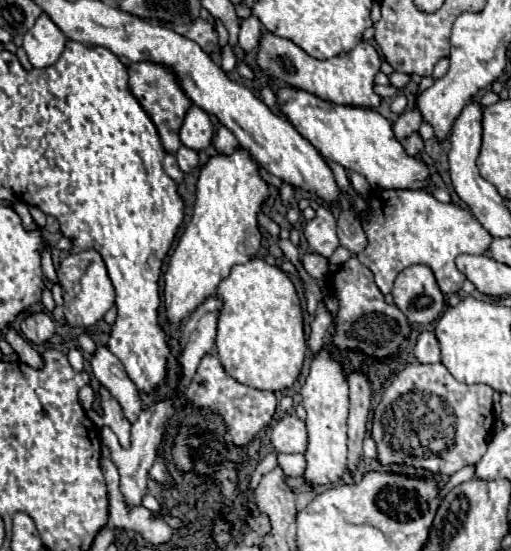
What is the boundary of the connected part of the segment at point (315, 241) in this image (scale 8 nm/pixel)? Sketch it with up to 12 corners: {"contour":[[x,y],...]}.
{"contour":[[320,206],[304,228],[316,254],[332,256],[338,248],[336,218]]}

